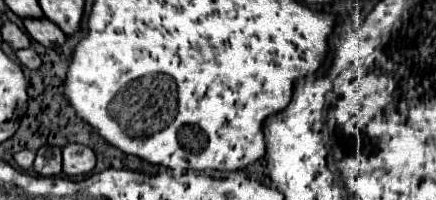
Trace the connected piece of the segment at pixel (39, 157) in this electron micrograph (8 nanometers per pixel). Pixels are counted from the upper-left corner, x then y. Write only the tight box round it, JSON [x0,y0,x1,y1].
[34,146,62,176]

